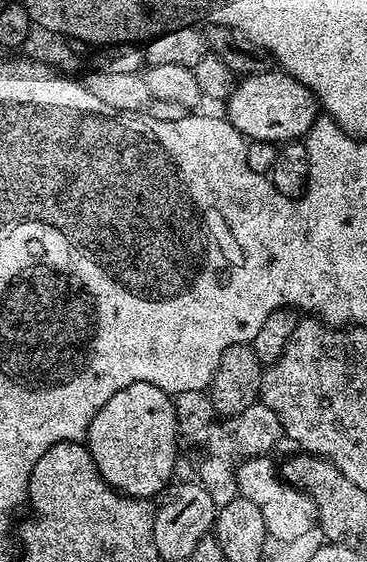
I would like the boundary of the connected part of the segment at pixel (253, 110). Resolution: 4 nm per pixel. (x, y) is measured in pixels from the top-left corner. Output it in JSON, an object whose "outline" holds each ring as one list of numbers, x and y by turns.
{"outline":[[266,69,258,75,244,76,227,100,227,107,229,123,235,125,246,140,258,139,278,145,304,140,319,114,319,104,311,89,280,69]]}

